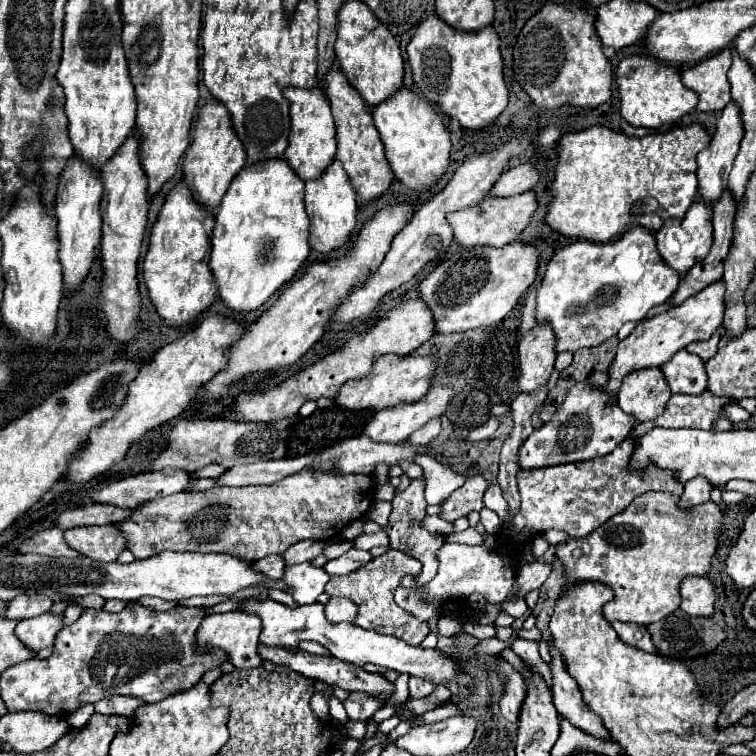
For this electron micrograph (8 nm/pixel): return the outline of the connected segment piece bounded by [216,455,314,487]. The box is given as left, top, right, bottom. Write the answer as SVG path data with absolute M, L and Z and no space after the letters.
M304 455L296 459L278 459L278 461L258 461L252 465L238 465L238 467L224 471L216 481L218 485L234 485L234 487L272 485L288 475L302 471L302 467L310 463L310 459L314 459L314 455Z

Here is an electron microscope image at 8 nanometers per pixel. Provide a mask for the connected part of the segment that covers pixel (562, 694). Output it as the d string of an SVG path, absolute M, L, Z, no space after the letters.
M548 639L548 649L550 649L550 673L552 673L552 693L554 693L554 705L558 713L568 719L572 725L578 729L600 737L600 739L610 739L608 731L602 727L602 721L598 715L582 701L582 693L578 689L578 683L570 677L566 671L566 663L562 659L562 653L554 647L554 639Z

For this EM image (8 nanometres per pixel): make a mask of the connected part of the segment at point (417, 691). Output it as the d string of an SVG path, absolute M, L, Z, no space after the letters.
M410 677L410 697L418 699L418 697L428 697L434 691L434 683L422 679L422 677Z

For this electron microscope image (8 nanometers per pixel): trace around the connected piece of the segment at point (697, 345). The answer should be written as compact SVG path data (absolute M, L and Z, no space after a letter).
M716 331L708 341L694 341L694 343L690 343L690 345L686 347L686 351L702 357L704 361L708 361L708 359L718 351L718 341L720 341L720 333Z

